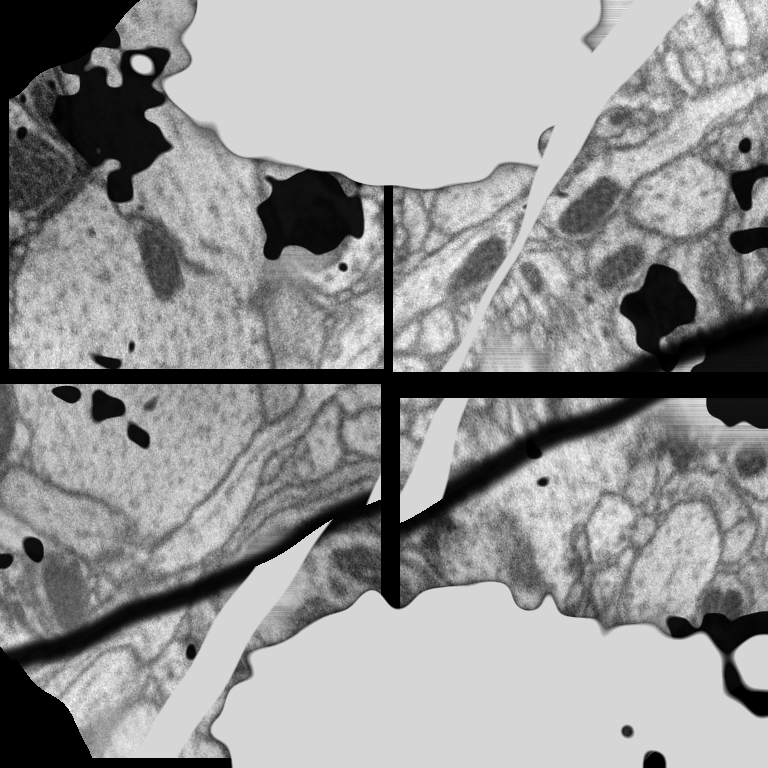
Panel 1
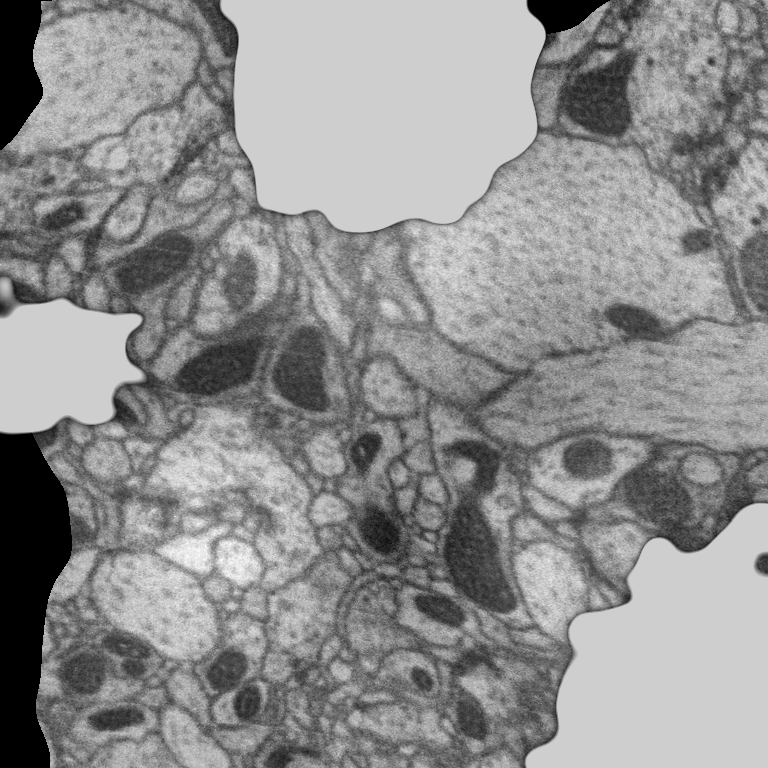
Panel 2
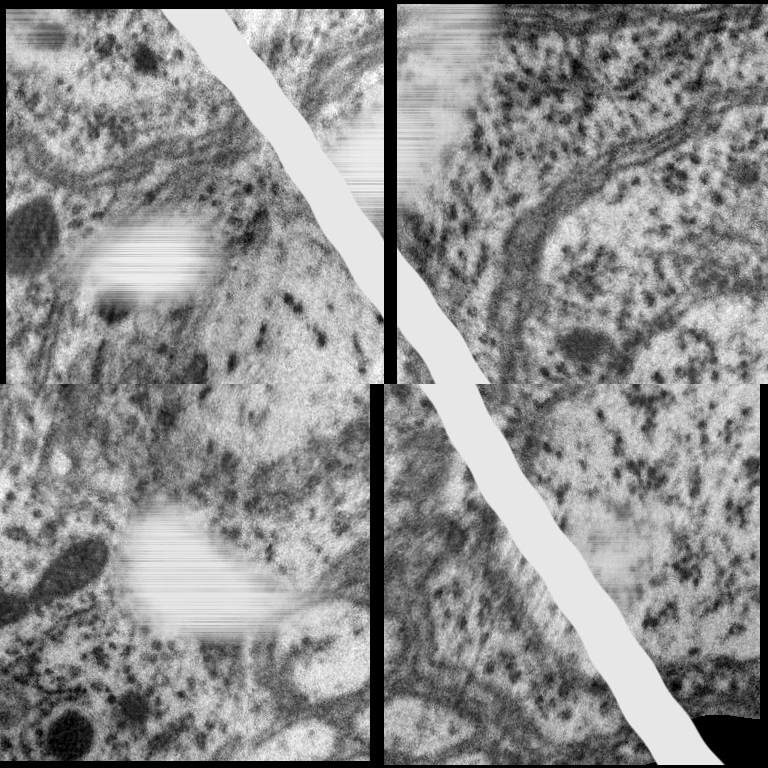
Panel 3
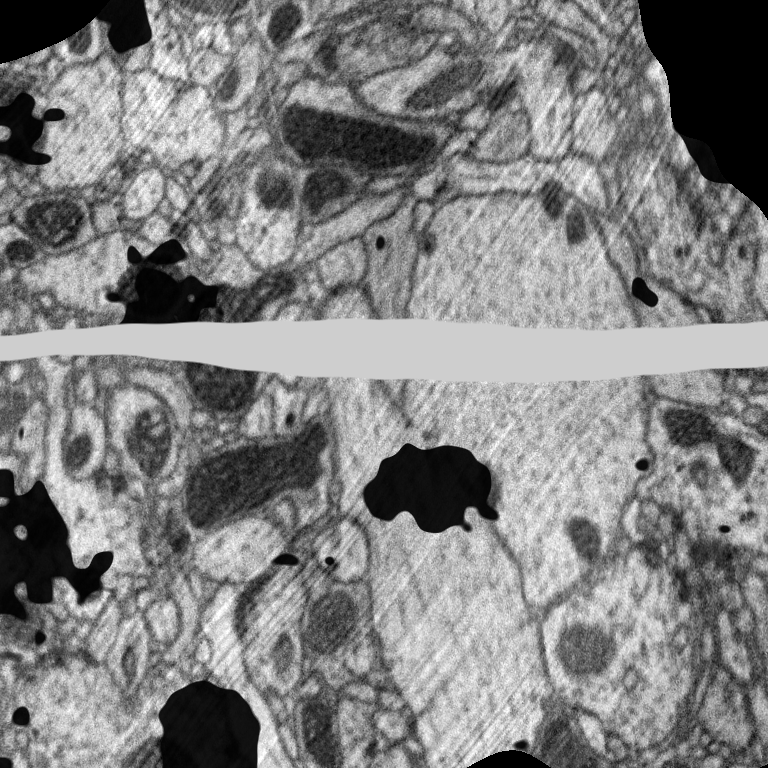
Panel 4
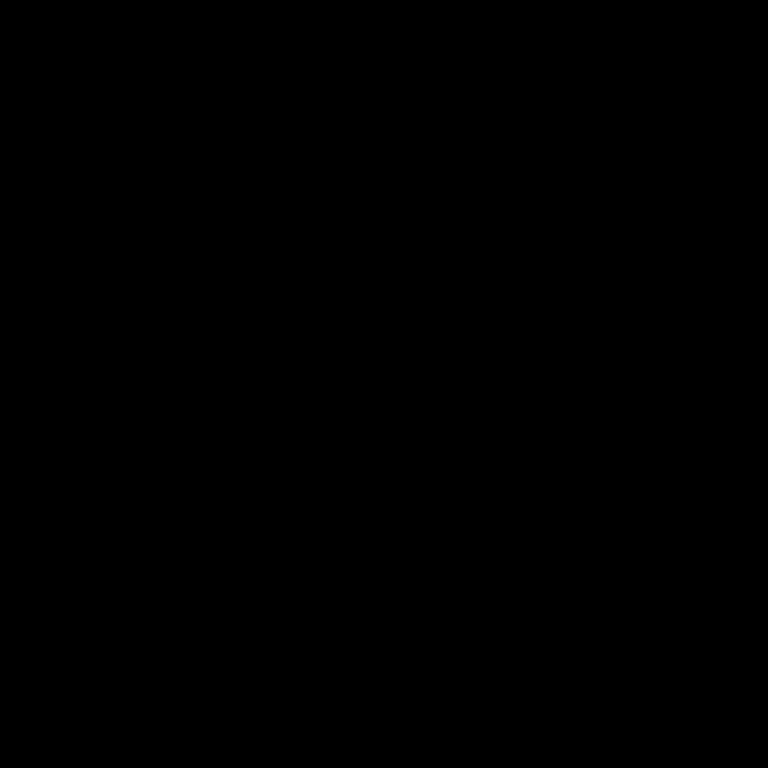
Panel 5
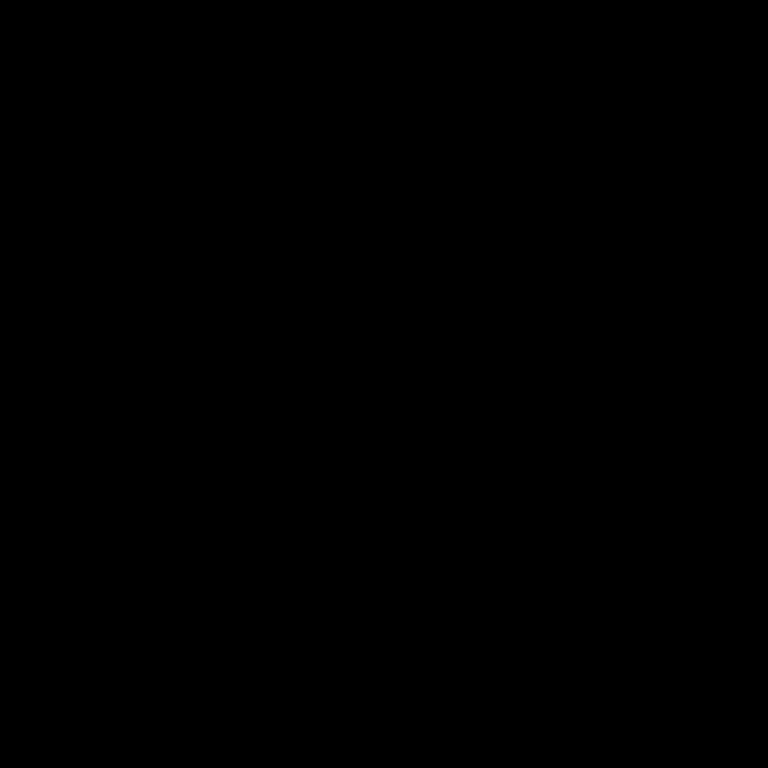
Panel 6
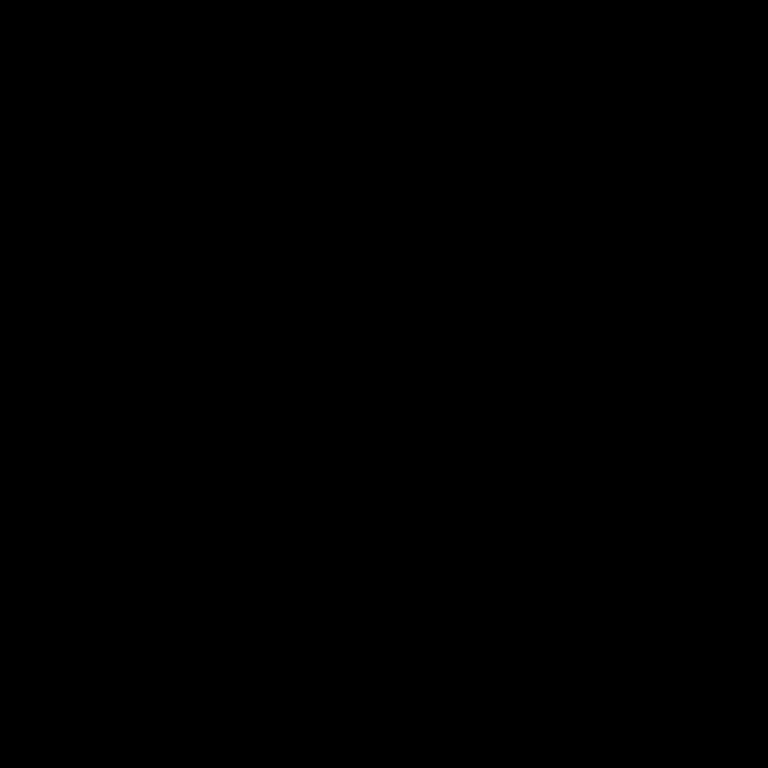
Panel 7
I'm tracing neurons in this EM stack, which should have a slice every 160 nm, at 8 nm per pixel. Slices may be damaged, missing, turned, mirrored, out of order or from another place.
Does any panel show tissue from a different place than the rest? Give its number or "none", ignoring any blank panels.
3

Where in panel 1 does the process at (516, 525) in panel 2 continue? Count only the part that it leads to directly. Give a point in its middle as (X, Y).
(416, 221)

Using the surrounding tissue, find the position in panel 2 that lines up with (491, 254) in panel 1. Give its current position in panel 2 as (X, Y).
(486, 589)

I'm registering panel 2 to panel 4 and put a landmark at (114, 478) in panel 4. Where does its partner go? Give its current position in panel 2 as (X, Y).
(454, 656)

